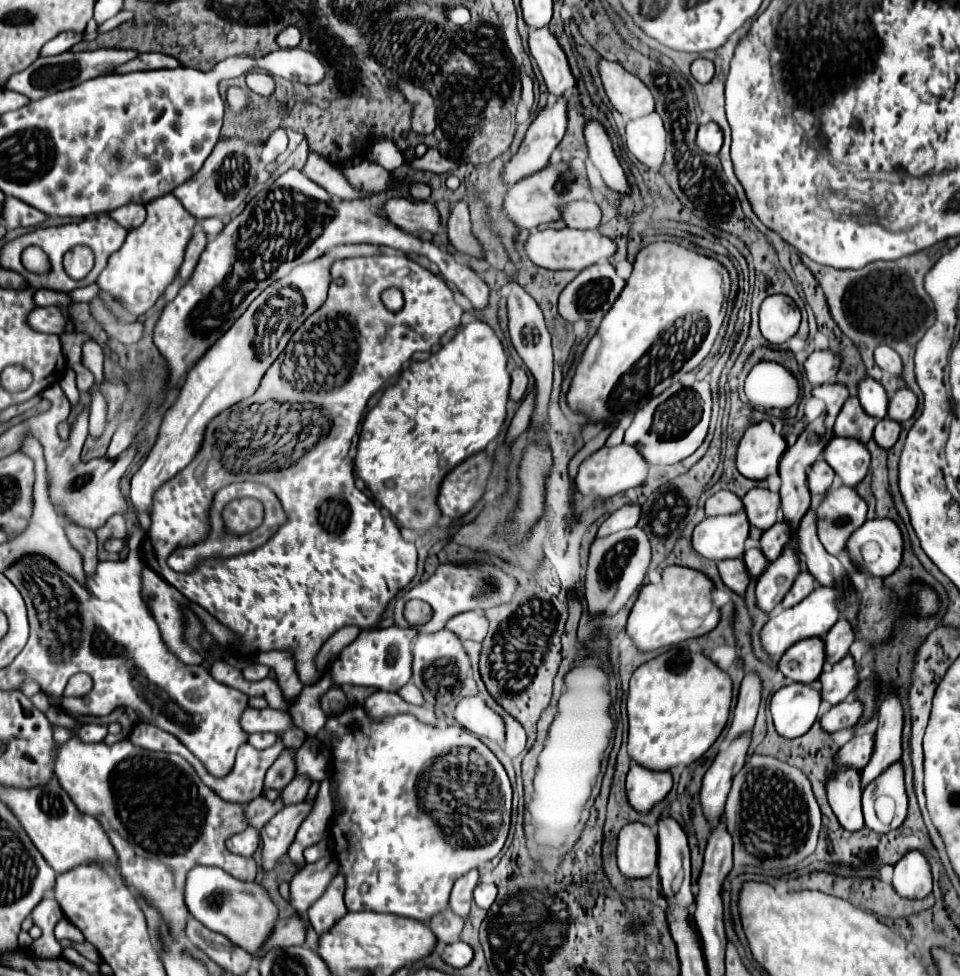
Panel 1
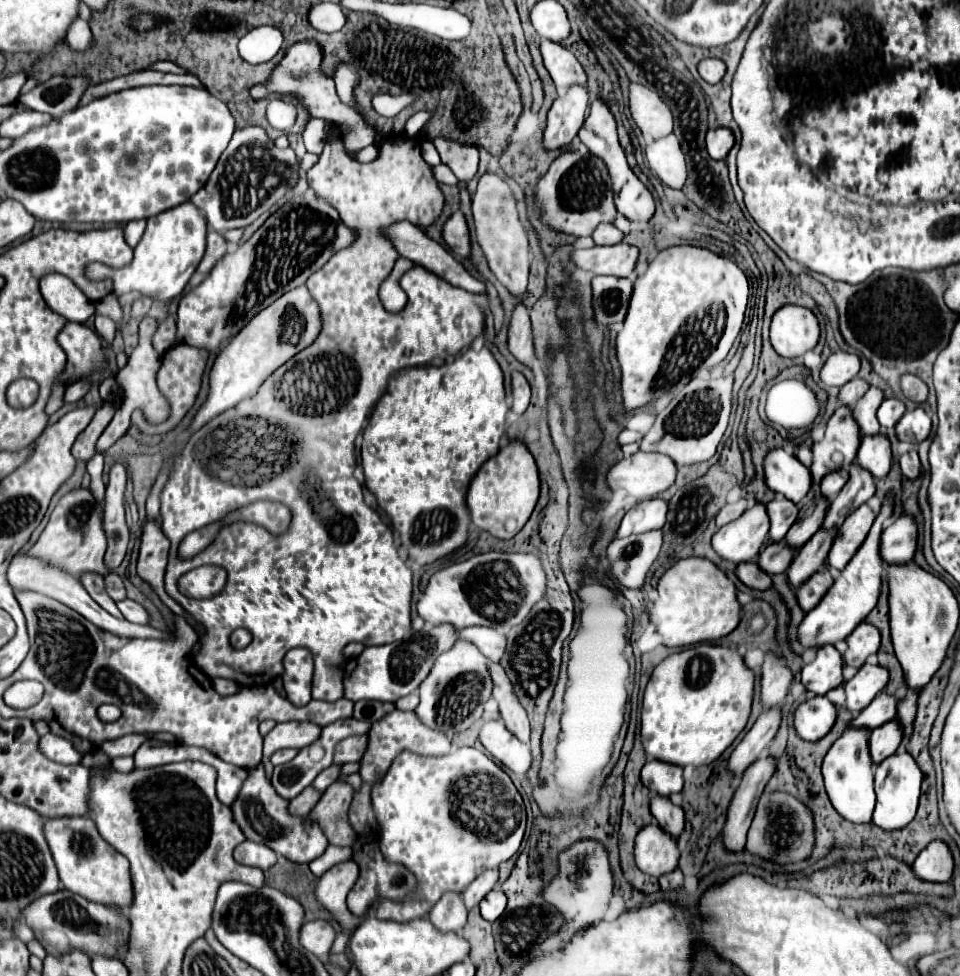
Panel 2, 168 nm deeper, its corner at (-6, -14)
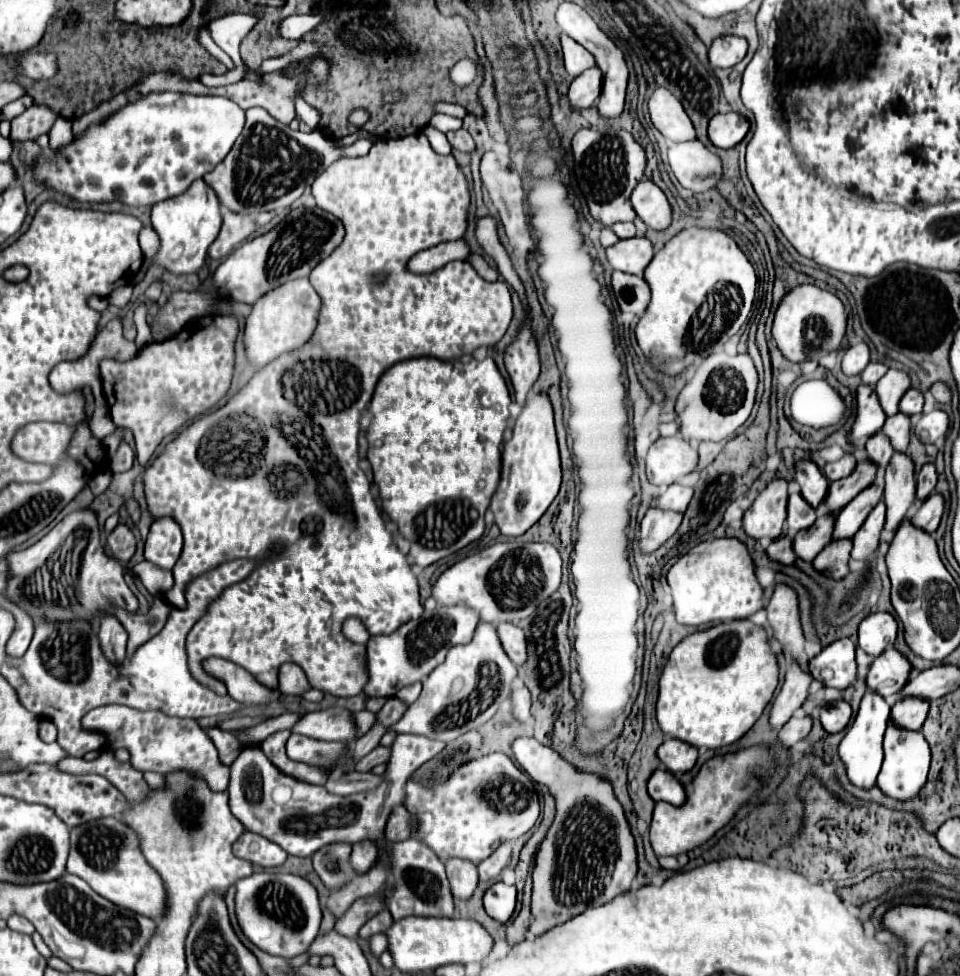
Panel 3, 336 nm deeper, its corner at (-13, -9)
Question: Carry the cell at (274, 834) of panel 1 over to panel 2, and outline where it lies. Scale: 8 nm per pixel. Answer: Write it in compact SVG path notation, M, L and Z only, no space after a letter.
M335 781L331 787L327 787L327 791L323 793L323 799L311 811L311 819L315 819L323 827L329 843L333 845L351 847L357 839L357 833L351 829L347 821L347 811L349 811L353 793L355 791L349 783Z

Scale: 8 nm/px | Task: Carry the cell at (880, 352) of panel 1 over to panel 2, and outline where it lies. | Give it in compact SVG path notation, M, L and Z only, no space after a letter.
M903 375L903 379L901 379L901 389L903 389L905 397L911 399L911 401L915 401L915 403L925 403L925 401L927 401L929 389L927 389L927 385L925 385L919 377L915 377L915 375Z

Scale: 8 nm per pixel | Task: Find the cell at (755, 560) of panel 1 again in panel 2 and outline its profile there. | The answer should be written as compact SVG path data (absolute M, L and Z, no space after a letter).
M785 541L779 543L771 543L765 547L765 551L757 557L757 563L763 567L763 571L775 575L775 573L783 573L787 571L787 567L793 561L793 553L791 547Z

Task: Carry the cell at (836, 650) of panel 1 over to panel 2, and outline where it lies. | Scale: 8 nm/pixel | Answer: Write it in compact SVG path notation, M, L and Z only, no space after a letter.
M859 623L855 627L855 631L847 637L847 643L849 643L849 649L845 651L843 659L847 665L855 665L855 667L861 667L865 663L865 659L873 653L879 651L879 645L881 645L881 633L875 625L871 623Z

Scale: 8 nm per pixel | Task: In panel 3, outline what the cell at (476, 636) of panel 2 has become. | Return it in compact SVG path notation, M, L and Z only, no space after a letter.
M510 622L496 624L496 630L498 630L498 638L502 642L502 648L506 650L510 660L516 666L524 664L524 660L526 660L526 636L524 636L524 630L518 628L516 624L510 624Z

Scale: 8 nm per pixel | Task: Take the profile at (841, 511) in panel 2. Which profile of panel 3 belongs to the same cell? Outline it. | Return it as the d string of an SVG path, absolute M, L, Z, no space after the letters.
M874 434L866 442L866 460L874 462L880 468L880 472L884 472L884 468L888 466L892 454L894 454L892 446L890 446L890 442L882 434Z

